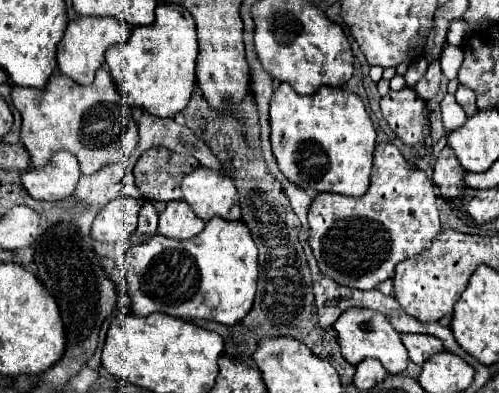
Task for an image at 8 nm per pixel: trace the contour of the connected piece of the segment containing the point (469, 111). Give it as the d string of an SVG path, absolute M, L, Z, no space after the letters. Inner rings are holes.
M459 86L457 92L455 92L455 96L457 96L457 102L459 102L459 106L465 110L467 116L473 116L473 114L477 112L477 106L475 106L475 94L471 92L471 88Z

